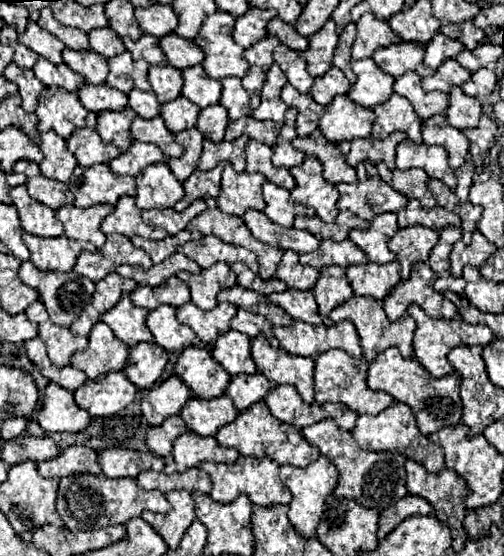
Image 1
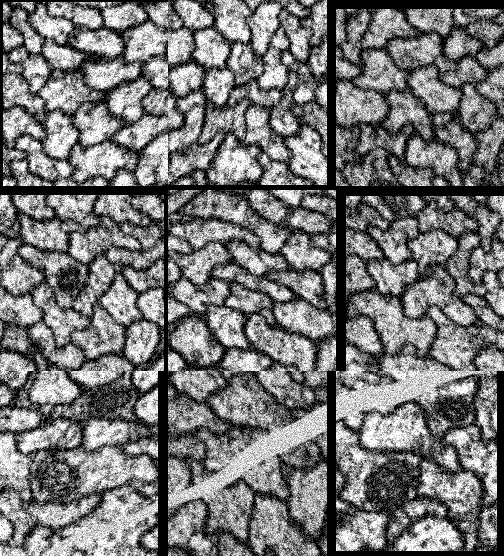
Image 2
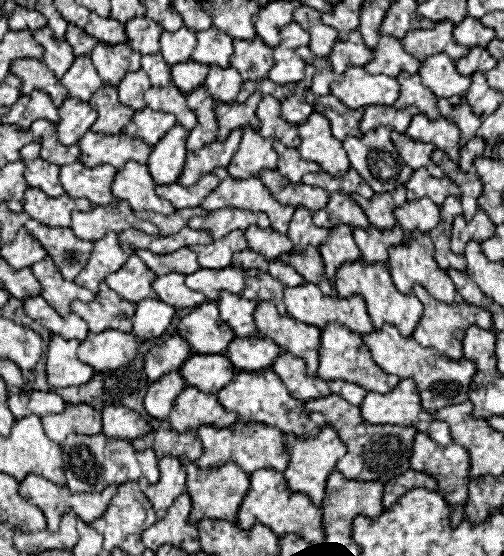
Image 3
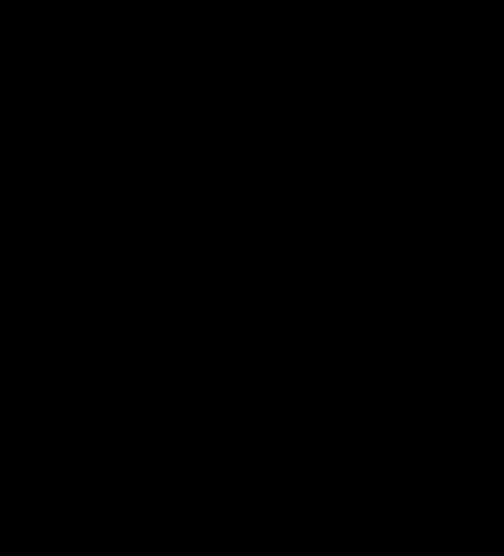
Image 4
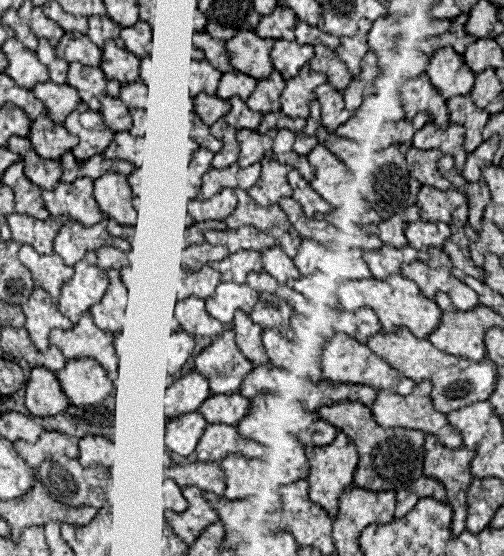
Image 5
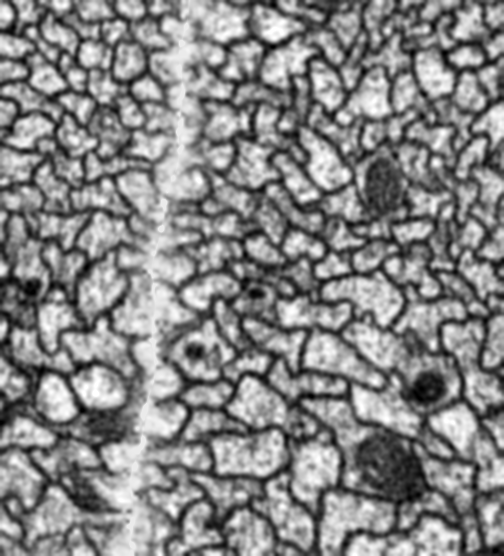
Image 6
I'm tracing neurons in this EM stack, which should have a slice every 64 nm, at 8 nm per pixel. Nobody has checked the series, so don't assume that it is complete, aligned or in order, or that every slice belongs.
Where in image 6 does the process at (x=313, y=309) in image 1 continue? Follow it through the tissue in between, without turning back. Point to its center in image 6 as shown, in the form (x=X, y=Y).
(x=301, y=273)

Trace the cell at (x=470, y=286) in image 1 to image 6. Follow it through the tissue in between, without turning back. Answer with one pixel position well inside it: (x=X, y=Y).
(x=478, y=273)

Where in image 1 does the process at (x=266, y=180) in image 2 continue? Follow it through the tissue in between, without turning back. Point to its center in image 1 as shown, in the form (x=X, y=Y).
(x=279, y=208)

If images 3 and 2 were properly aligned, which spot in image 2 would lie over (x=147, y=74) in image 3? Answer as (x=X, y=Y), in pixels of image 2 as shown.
(x=147, y=80)

